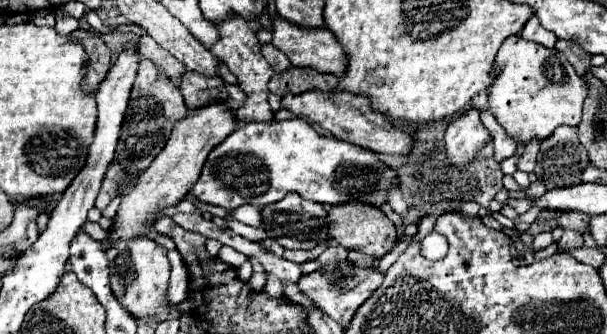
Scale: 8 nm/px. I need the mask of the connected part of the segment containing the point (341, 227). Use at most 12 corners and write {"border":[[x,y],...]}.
{"border":[[325,206],[343,248],[381,258],[397,228],[377,206]]}

